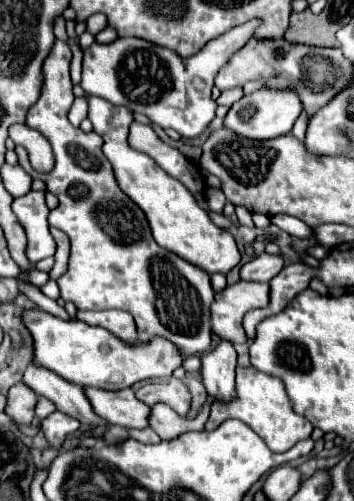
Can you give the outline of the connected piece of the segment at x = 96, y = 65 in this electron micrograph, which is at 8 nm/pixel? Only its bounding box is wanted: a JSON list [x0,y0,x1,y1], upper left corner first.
[80,19,256,139]

